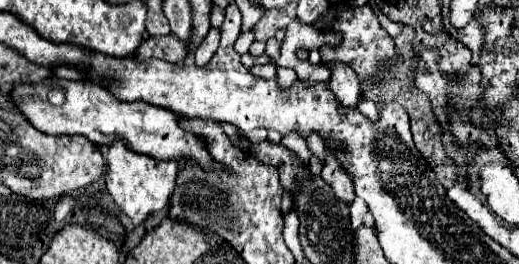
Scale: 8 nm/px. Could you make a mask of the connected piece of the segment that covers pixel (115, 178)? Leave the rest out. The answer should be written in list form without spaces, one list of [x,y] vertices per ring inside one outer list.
[[[114,141],[110,145],[106,155],[106,165],[108,165],[108,173],[106,173],[108,193],[112,195],[114,203],[130,217],[134,225],[140,225],[150,213],[160,211],[168,205],[170,193],[174,191],[174,183],[176,183],[176,173],[180,167],[180,163],[174,159],[156,161],[150,159],[148,155],[132,153],[120,141]]]

